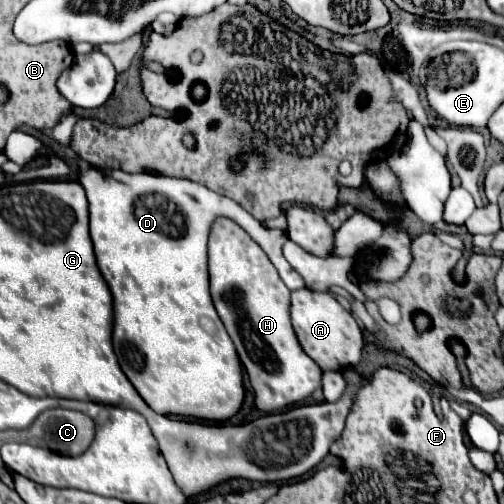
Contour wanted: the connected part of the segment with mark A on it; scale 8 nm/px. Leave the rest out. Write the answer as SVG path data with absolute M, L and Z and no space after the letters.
M305 287L299 291L293 291L291 321L303 351L323 371L339 371L345 367L353 367L361 359L361 351L363 351L361 329L355 317L349 311L345 311L329 293L315 293L315 291L307 291Z

